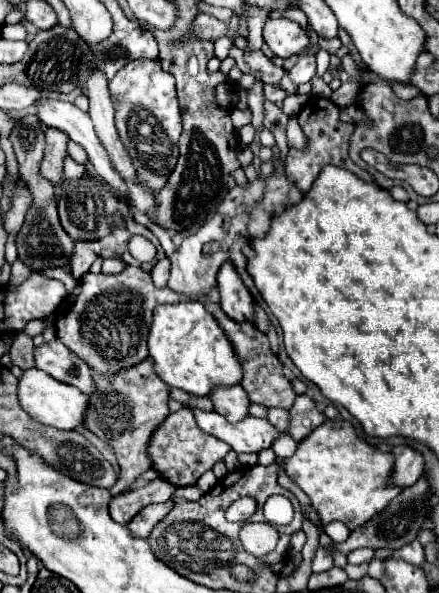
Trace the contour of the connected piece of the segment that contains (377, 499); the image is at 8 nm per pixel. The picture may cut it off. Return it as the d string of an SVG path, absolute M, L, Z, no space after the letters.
M326 420L300 440L294 456L284 460L284 470L312 500L320 522L326 526L332 520L344 522L350 530L366 524L382 512L402 488L386 486L394 458L360 440L346 420Z

